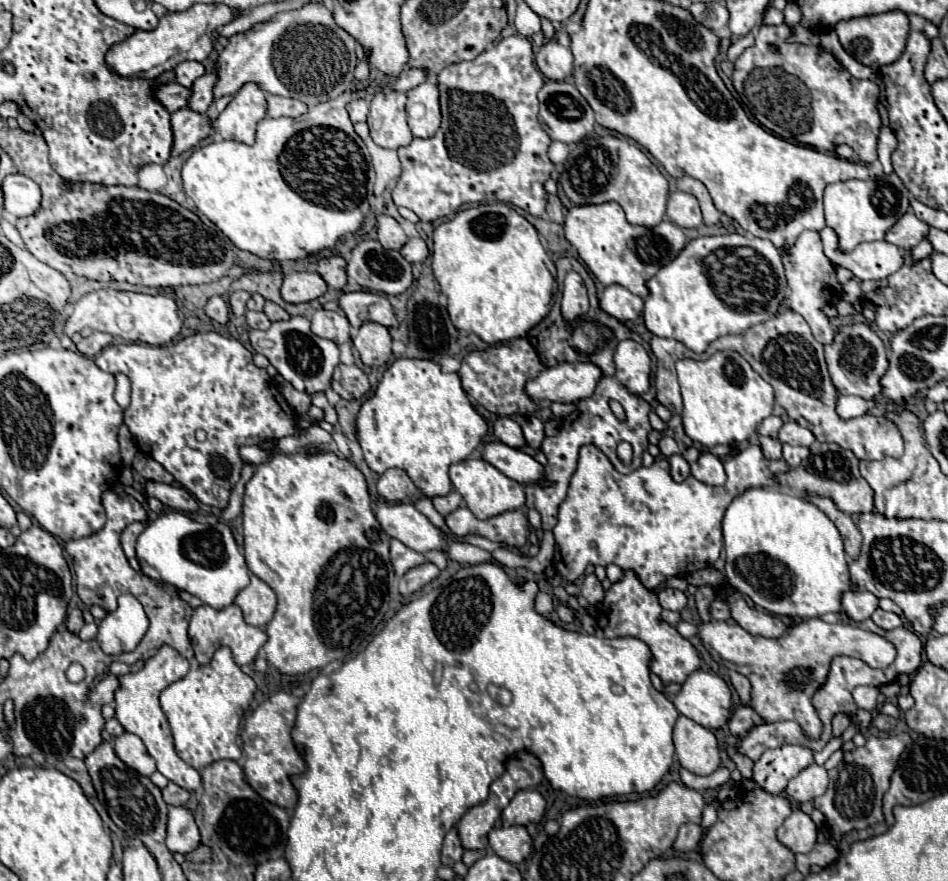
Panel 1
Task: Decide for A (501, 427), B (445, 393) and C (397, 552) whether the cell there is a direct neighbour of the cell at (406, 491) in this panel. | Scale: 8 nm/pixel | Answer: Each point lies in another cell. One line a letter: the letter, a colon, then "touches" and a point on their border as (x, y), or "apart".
A: apart
B: touches (406, 475)
C: apart

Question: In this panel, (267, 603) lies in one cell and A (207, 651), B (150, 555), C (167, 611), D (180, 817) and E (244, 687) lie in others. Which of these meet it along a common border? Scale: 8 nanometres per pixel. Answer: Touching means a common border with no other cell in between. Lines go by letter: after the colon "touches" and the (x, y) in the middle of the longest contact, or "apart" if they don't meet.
A: touches (244, 618)
B: touches (242, 588)
C: apart
D: apart
E: apart

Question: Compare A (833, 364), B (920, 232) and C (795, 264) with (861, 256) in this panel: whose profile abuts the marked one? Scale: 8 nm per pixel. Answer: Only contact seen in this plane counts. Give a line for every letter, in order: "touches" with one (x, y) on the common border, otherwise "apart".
A: apart
B: touches (894, 243)
C: touches (824, 252)

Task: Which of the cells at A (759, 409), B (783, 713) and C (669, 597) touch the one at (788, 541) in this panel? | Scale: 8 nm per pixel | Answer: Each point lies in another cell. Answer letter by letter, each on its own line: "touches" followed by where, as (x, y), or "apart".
A: apart
B: touches (812, 617)
C: apart

